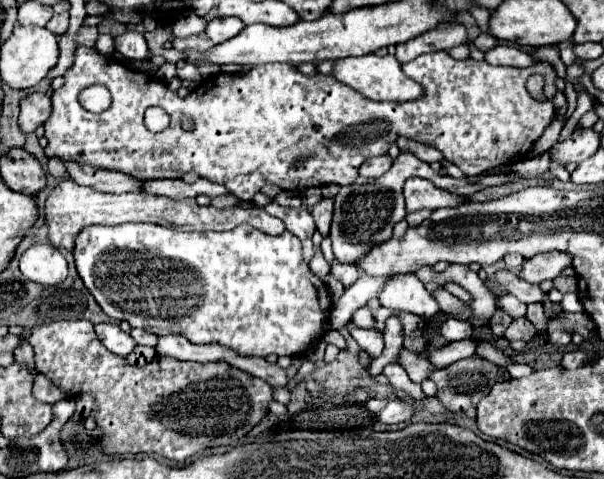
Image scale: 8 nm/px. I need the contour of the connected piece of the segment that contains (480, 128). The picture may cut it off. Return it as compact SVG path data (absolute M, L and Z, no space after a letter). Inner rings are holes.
M79 46L75 64L63 76L65 86L55 90L51 96L53 112L45 122L45 136L49 140L45 156L61 158L63 162L73 160L79 164L85 162L109 170L119 170L139 180L181 178L185 172L197 172L201 178L223 184L237 198L249 202L253 194L265 186L265 182L277 184L287 192L301 192L305 188L325 186L331 182L339 186L353 184L359 166L371 156L387 154L389 146L399 136L437 148L465 176L481 176L499 166L509 166L509 162L515 164L523 160L525 152L529 152L543 130L555 120L553 96L557 92L557 72L551 68L551 64L537 62L529 68L491 66L483 60L455 60L447 52L433 52L423 54L413 62L403 64L401 68L406 76L422 85L421 98L409 102L371 102L353 88L337 82L333 76L305 76L289 64L261 64L247 74L217 74L213 76L213 82L211 78L205 78L205 82L201 82L187 98L179 98L177 92L163 84L163 80L131 70L115 60L107 60L105 56L97 54L95 48ZM531 74L543 74L547 96L545 102L537 102L529 96L525 82ZM91 84L103 84L109 88L113 96L109 110L91 114L79 104L79 92ZM147 106L161 106L167 110L171 116L169 128L159 134L149 132L143 122ZM183 114L195 120L195 128L191 132L181 128Z

